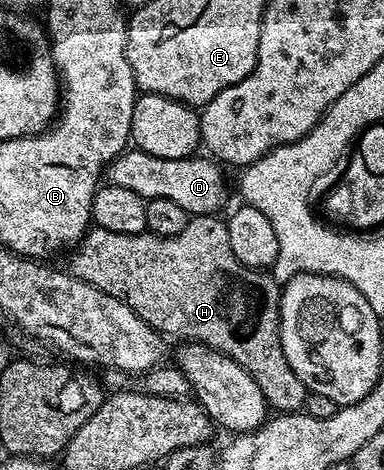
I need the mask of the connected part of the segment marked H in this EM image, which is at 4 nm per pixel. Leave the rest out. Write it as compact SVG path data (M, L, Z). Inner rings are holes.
M214 214L191 216L188 226L175 236L157 236L149 230L140 234L116 234L116 230L91 227L82 243L77 245L75 256L68 265L69 271L104 294L123 300L145 324L151 324L155 332L167 337L183 336L181 339L186 342L208 344L244 366L244 370L256 378L256 386L260 386L267 405L275 413L301 413L306 406L308 389L300 378L296 378L296 370L288 366L288 358L284 358L280 338L280 285L273 275L245 268L238 261L228 242L226 220L218 218Z

